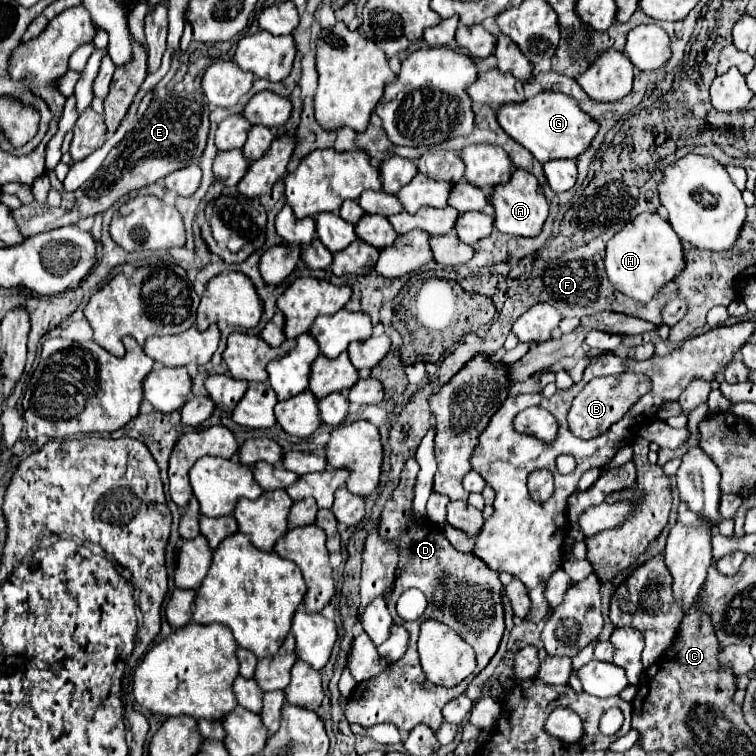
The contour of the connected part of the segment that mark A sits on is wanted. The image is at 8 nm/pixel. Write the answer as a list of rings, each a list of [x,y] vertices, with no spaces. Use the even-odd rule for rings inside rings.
[[[514,170],[510,182],[496,186],[490,204],[494,206],[494,226],[510,236],[522,236],[522,238],[534,238],[542,232],[542,226],[548,218],[548,202],[546,196],[540,192],[538,180],[534,174],[524,170]]]

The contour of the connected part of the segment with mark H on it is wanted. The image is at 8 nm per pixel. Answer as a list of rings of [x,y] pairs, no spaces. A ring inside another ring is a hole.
[[[640,214],[608,240],[604,256],[606,274],[612,286],[636,302],[650,302],[658,292],[684,270],[686,256],[680,238],[660,214]]]

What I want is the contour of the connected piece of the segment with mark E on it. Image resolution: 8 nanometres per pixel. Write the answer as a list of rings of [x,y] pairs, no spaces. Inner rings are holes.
[[[174,92],[166,98],[158,98],[148,106],[146,114],[138,120],[134,130],[128,132],[122,138],[122,142],[110,150],[110,154],[96,170],[96,174],[76,190],[76,206],[70,212],[64,212],[62,208],[48,208],[42,206],[40,202],[32,202],[28,206],[12,210],[12,214],[24,236],[34,236],[40,232],[50,232],[54,228],[72,226],[78,220],[102,214],[110,206],[114,206],[122,196],[140,190],[144,186],[150,186],[156,180],[180,168],[198,164],[206,148],[208,130],[210,130],[208,102],[202,94]]]

